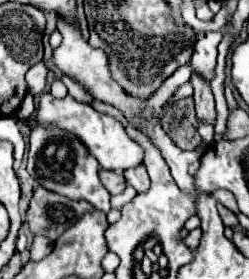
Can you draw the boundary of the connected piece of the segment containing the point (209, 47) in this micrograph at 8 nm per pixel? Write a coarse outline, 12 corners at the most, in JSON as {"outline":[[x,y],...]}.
{"outline":[[198,32],[190,66],[214,78],[220,32]]}

